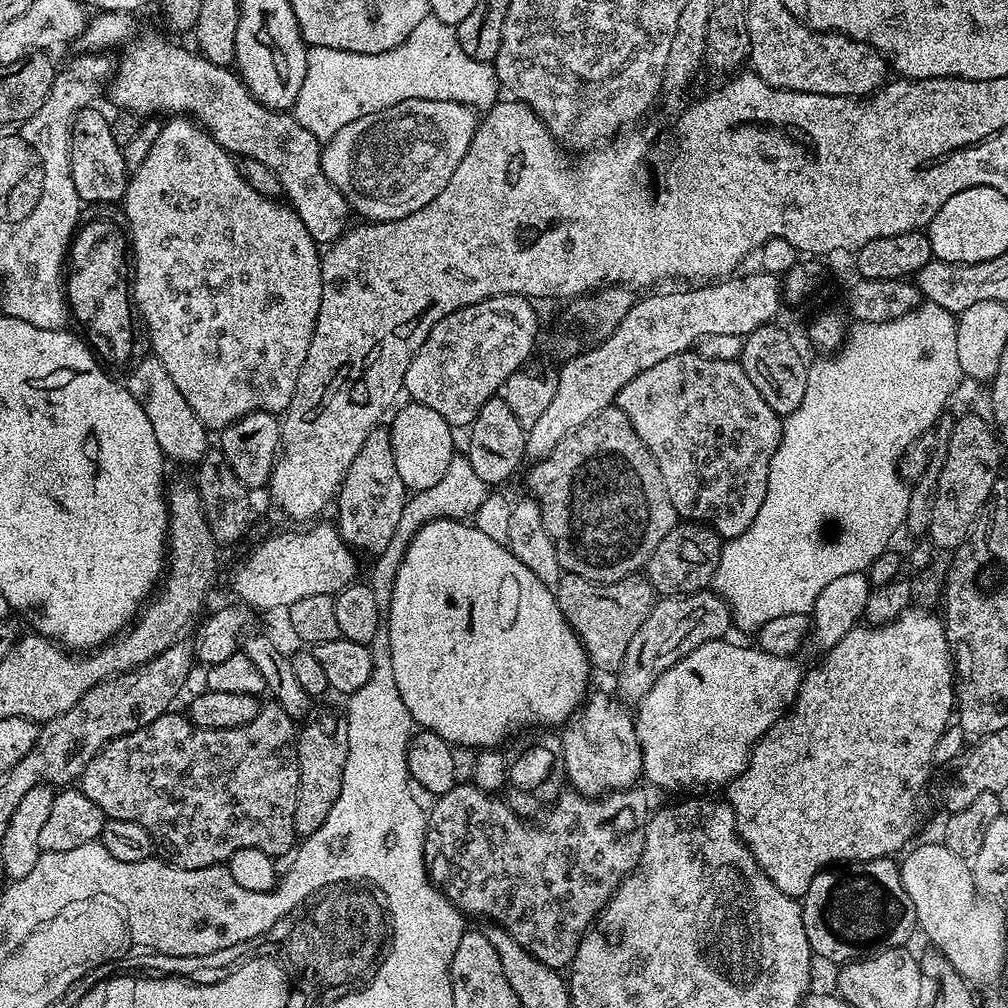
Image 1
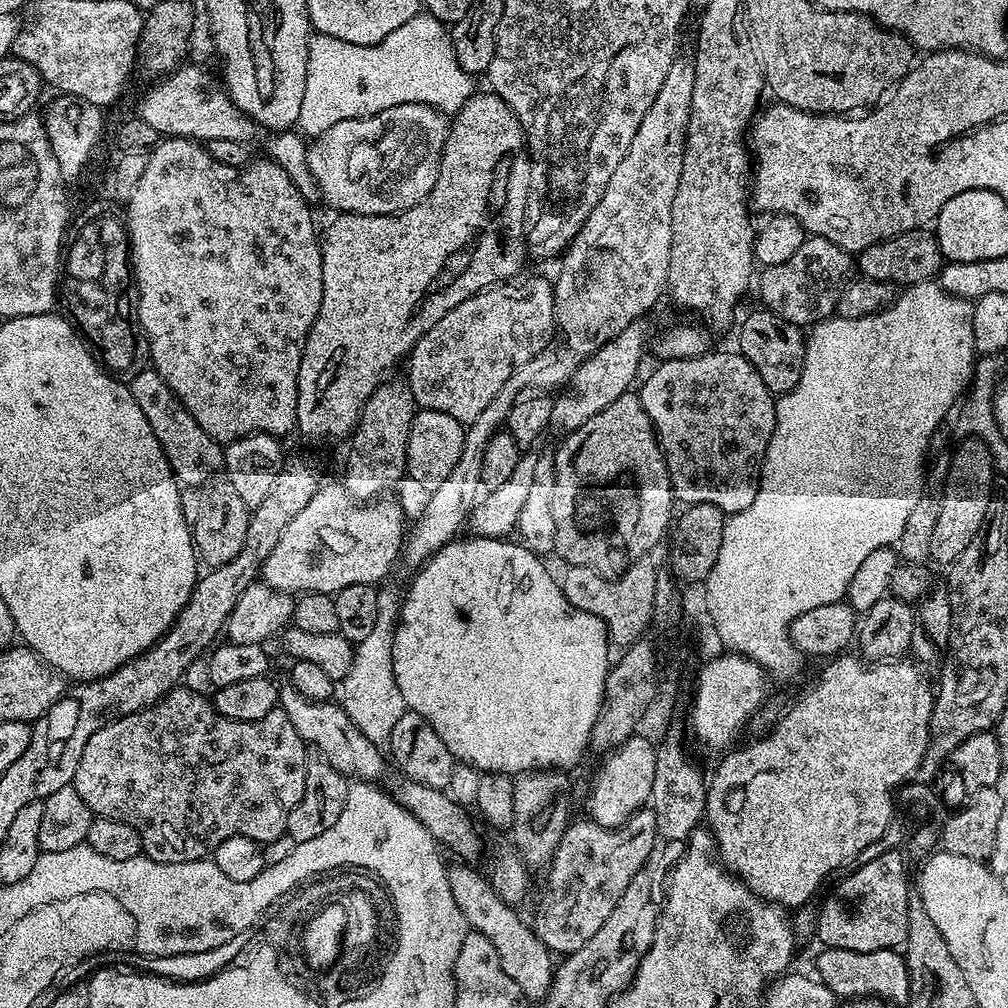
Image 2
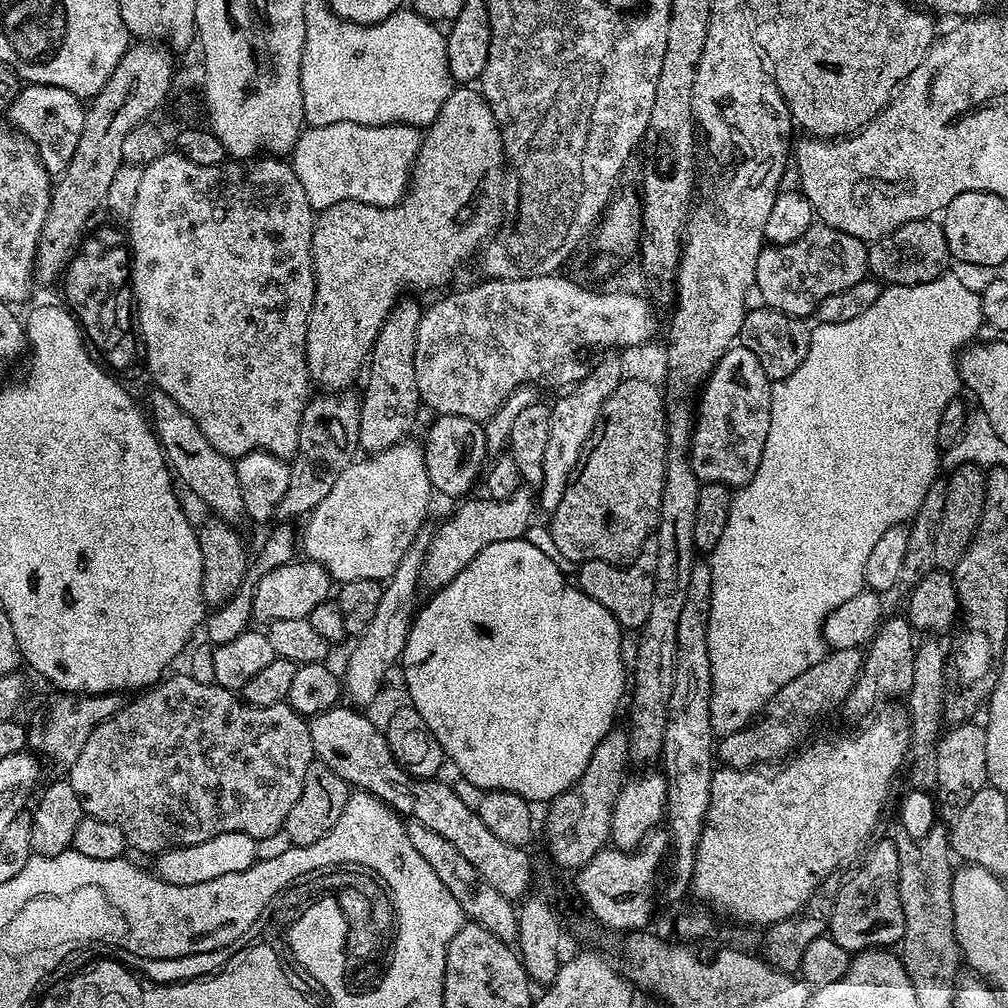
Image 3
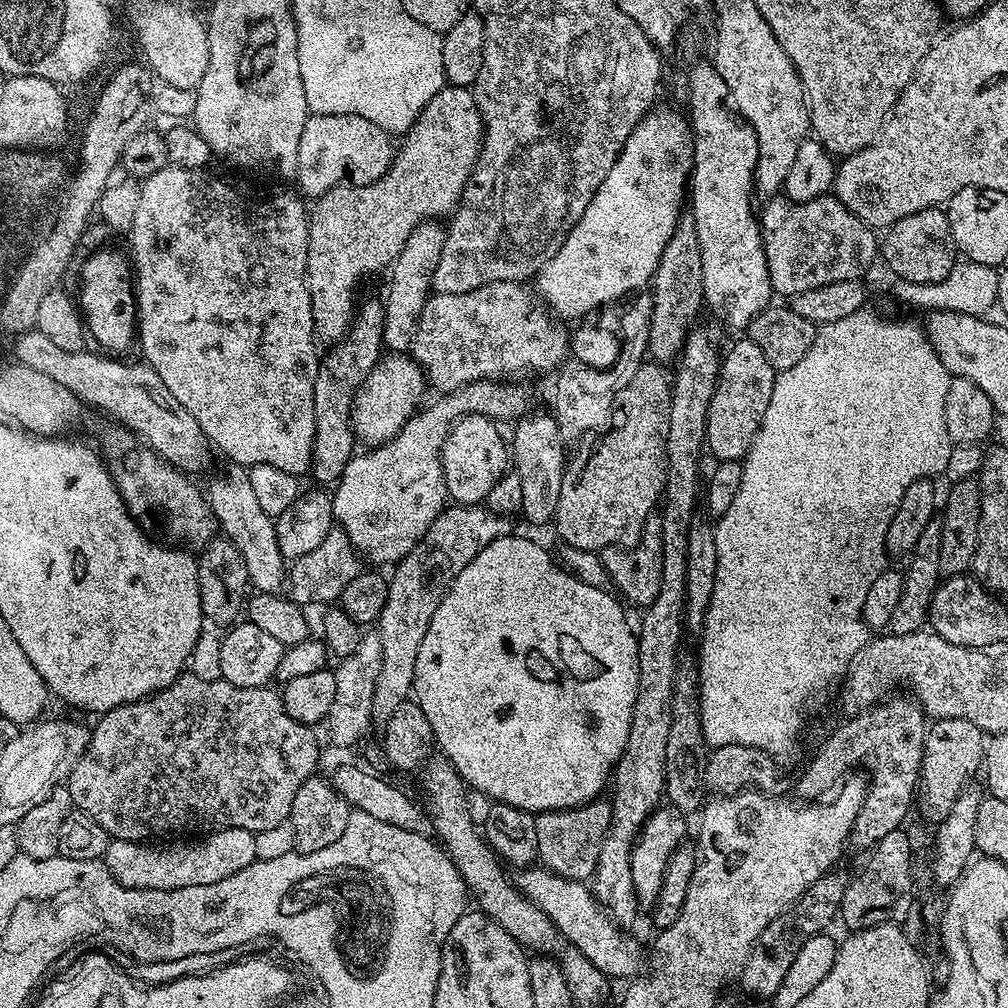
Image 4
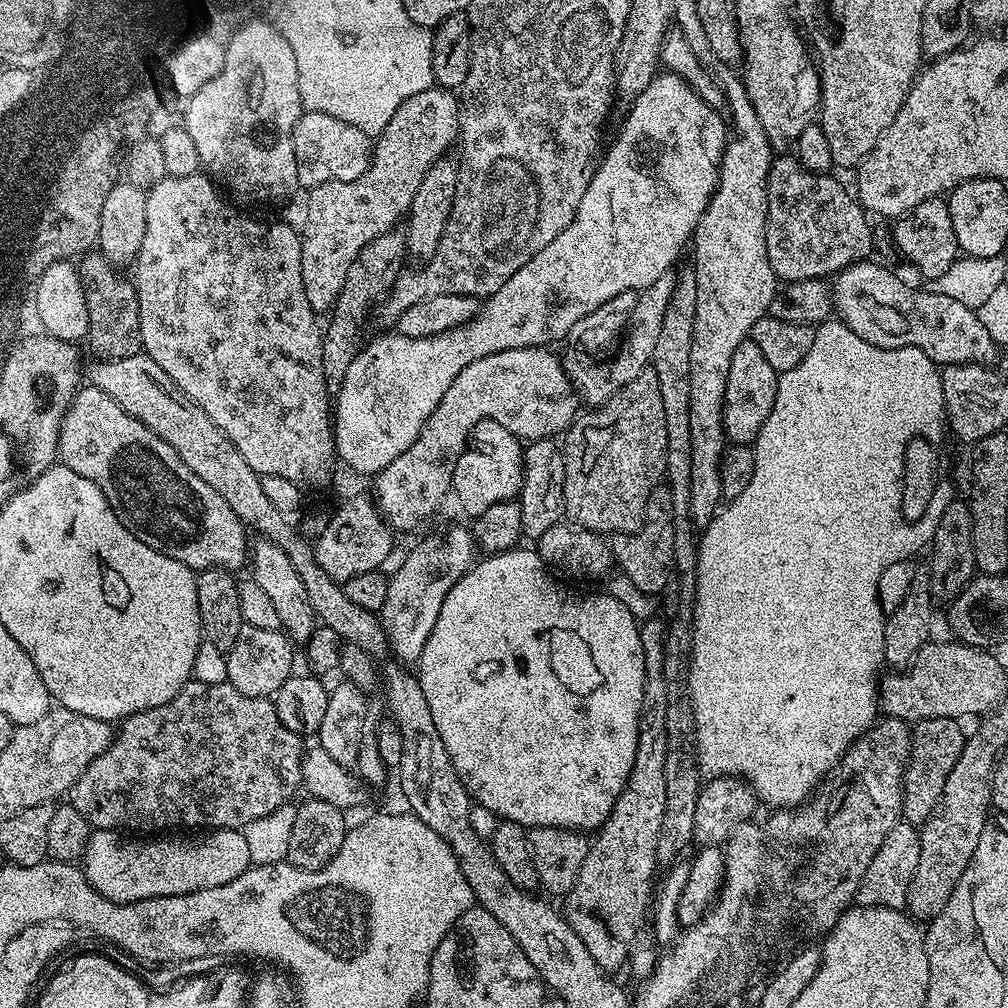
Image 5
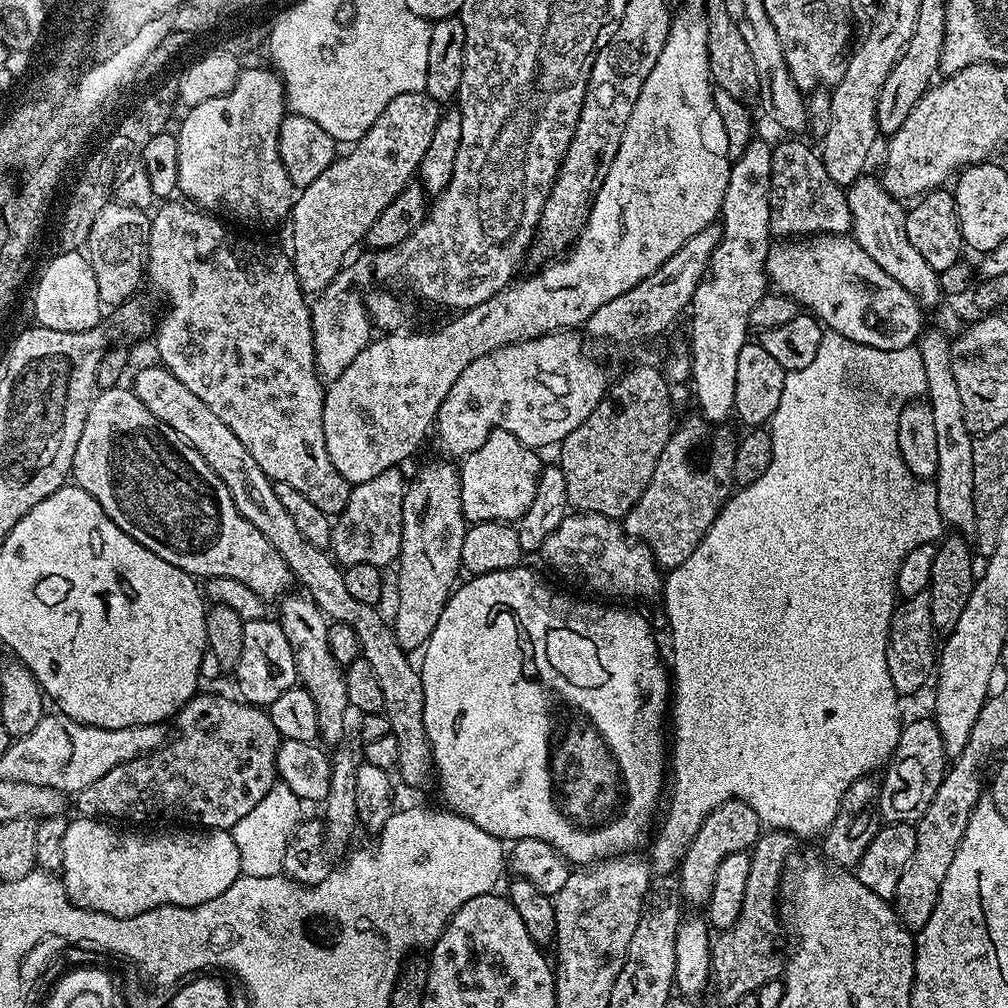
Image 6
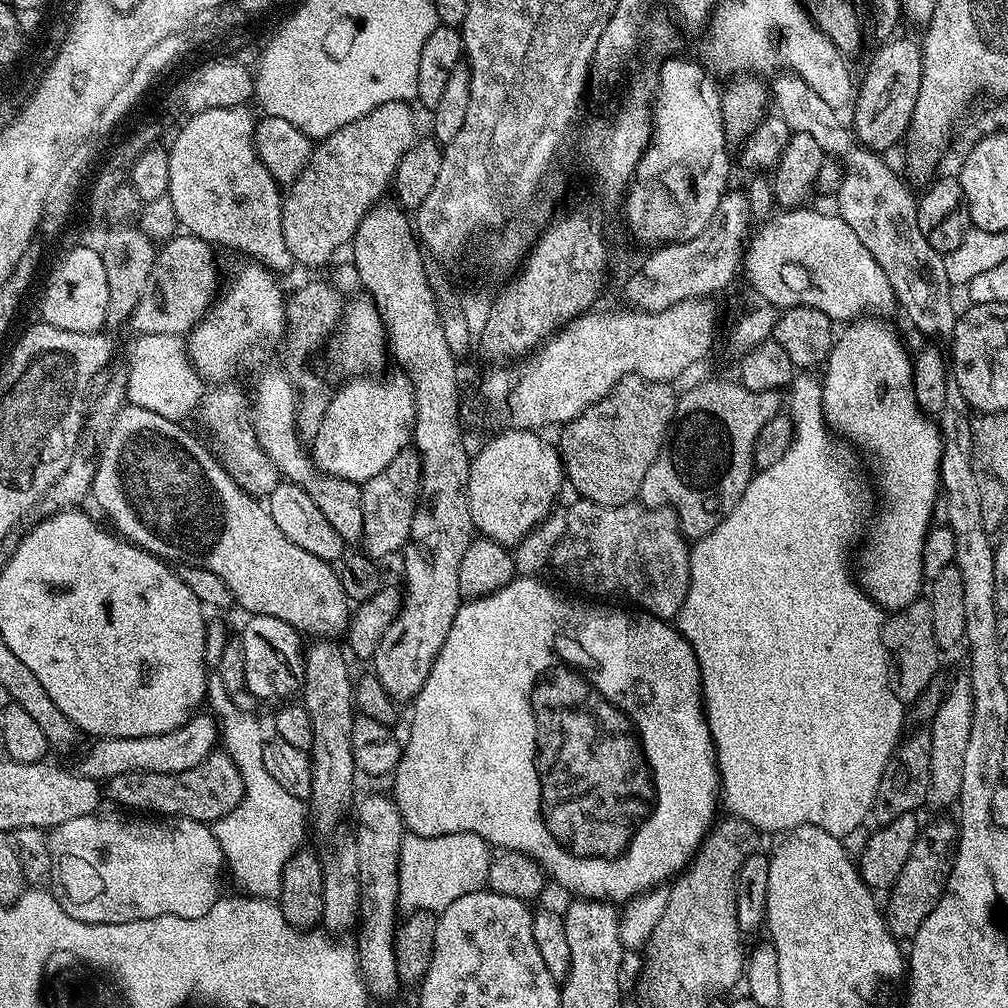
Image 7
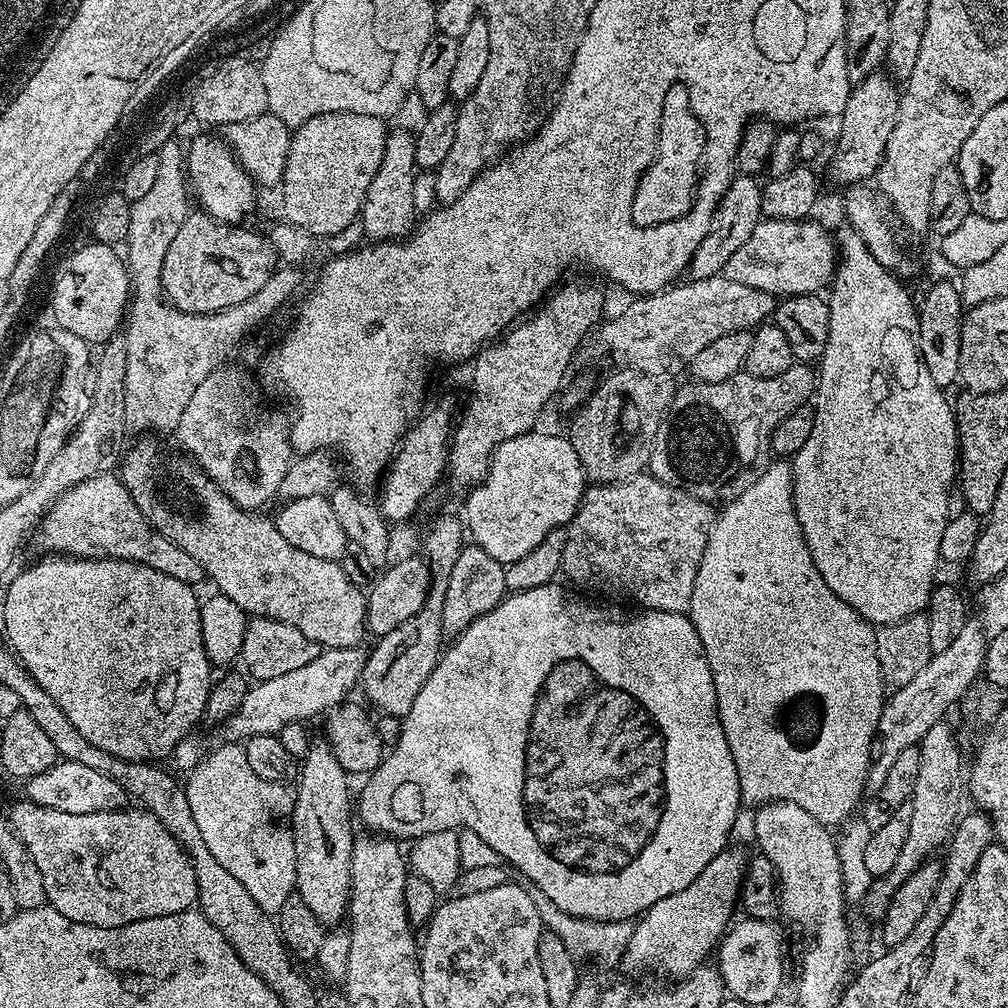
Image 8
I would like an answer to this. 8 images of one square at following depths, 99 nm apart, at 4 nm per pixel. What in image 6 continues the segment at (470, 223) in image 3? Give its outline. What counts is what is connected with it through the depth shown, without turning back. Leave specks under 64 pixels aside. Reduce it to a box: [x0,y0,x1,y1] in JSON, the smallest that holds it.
[290,92,442,294]

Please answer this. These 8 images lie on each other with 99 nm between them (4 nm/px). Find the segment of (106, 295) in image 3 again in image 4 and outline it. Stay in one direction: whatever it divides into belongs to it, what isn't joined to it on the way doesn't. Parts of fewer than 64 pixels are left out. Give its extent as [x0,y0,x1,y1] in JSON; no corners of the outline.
[78,246,138,354]

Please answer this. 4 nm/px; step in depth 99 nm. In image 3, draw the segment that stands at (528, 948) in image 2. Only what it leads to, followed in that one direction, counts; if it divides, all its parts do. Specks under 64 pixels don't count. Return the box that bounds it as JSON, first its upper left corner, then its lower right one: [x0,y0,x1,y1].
[406,819,518,942]

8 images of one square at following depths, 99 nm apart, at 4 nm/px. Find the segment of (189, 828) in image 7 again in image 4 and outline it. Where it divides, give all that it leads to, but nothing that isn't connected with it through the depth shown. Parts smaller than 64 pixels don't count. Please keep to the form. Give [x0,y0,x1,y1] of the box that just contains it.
[102,828,257,890]

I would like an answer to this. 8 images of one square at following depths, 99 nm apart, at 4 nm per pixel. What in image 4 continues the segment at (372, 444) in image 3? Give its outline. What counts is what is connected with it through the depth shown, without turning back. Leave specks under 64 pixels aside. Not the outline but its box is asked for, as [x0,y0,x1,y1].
[382,222,448,354]

